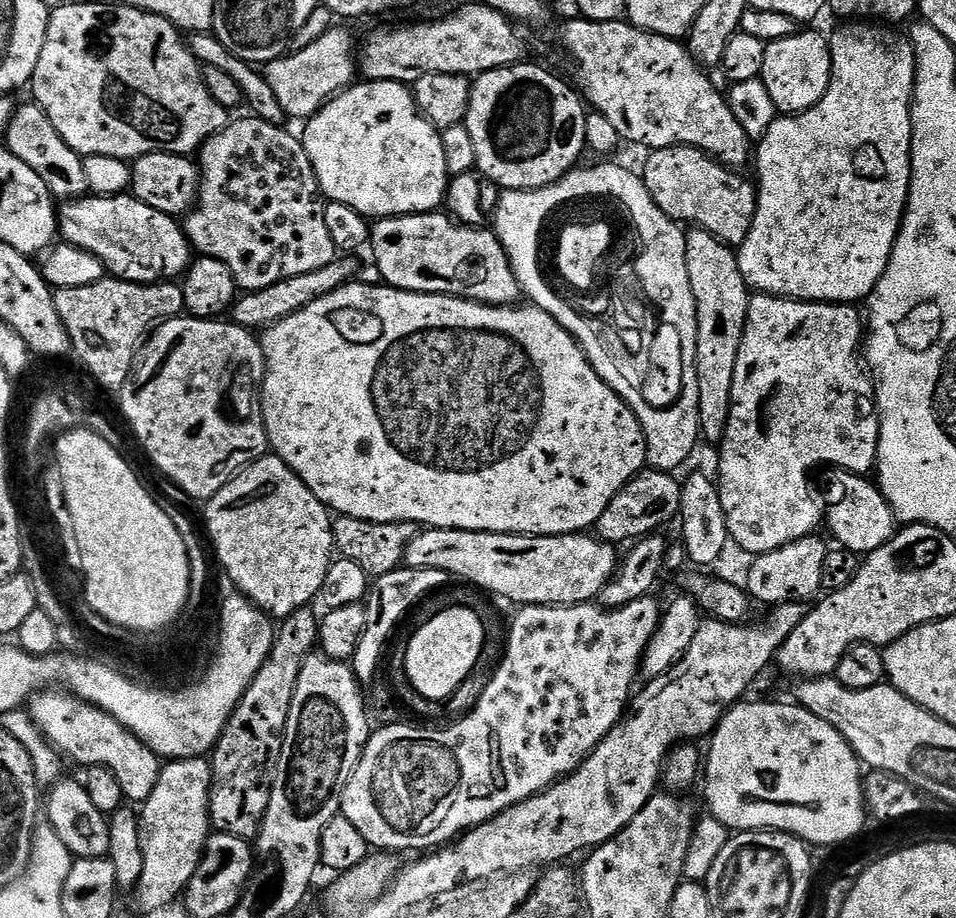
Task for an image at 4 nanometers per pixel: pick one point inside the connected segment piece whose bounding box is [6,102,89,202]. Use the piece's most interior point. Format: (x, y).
(31, 136)

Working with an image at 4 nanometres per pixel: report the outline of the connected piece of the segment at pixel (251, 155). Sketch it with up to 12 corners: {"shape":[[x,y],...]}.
{"shape":[[233,119],[182,227],[237,289],[337,259],[303,143]]}

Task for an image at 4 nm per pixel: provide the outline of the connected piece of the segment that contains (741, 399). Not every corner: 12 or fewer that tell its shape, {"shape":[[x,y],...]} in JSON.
{"shape":[[756,294],[720,451],[733,545],[821,527],[808,471],[867,477],[856,304]]}

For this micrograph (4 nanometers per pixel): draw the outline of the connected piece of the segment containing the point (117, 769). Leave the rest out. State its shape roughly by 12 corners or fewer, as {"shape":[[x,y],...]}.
{"shape":[[64,690],[30,715],[61,757],[110,770],[125,801],[154,794],[161,757]]}

